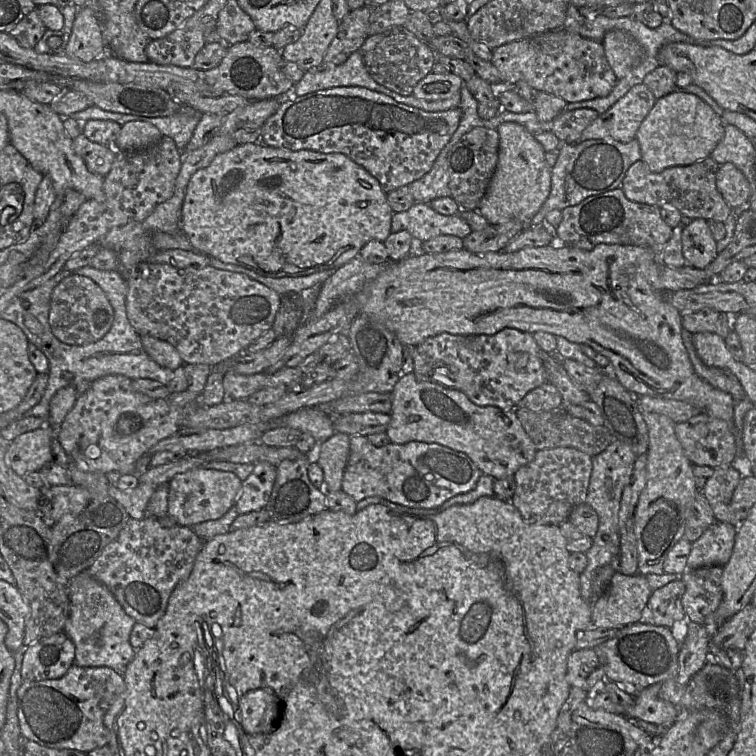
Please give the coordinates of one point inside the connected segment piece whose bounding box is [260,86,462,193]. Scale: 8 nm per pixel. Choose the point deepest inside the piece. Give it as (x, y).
(398, 144)

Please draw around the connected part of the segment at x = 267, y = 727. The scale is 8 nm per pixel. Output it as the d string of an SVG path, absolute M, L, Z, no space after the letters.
M258 688L245 693L239 703L239 720L249 734L270 732L279 718L280 701L266 688Z

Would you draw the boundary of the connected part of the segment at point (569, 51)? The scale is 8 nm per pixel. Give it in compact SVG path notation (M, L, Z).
M564 28L551 30L521 40L513 41L492 50L492 64L500 74L501 84L513 86L524 81L536 91L544 91L564 99L567 103L605 97L617 84L617 77L610 67L601 42L584 38Z

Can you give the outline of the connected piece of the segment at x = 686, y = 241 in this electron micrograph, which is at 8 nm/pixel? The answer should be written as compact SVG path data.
M693 219L684 226L682 254L686 264L698 269L706 268L717 257L716 245L707 220Z

